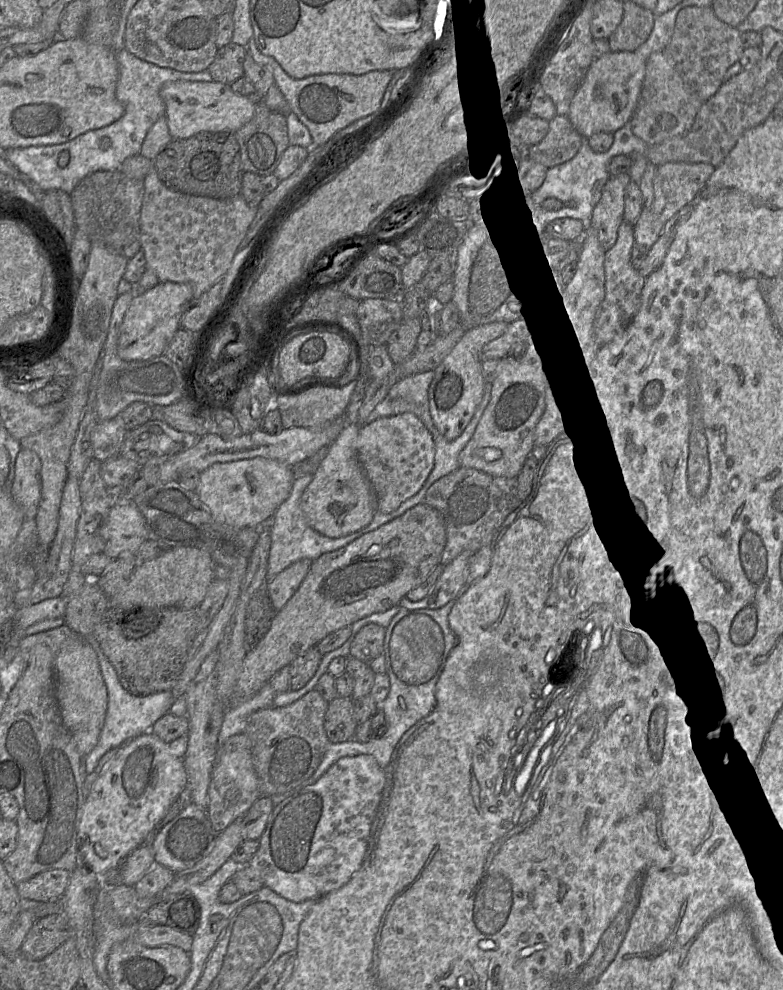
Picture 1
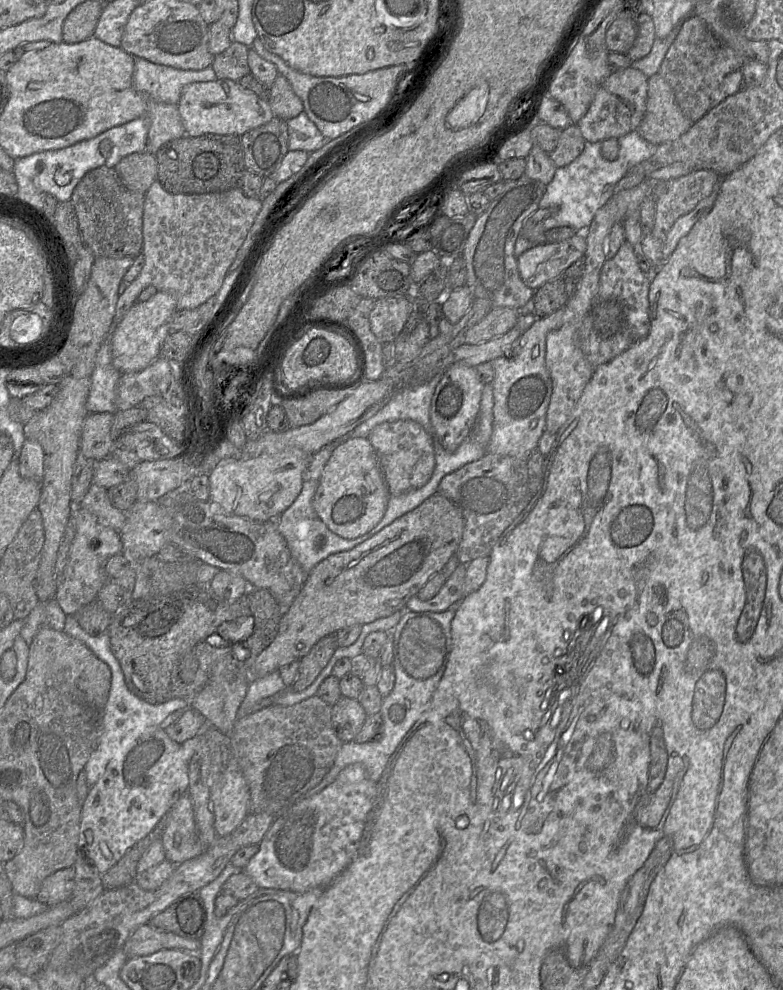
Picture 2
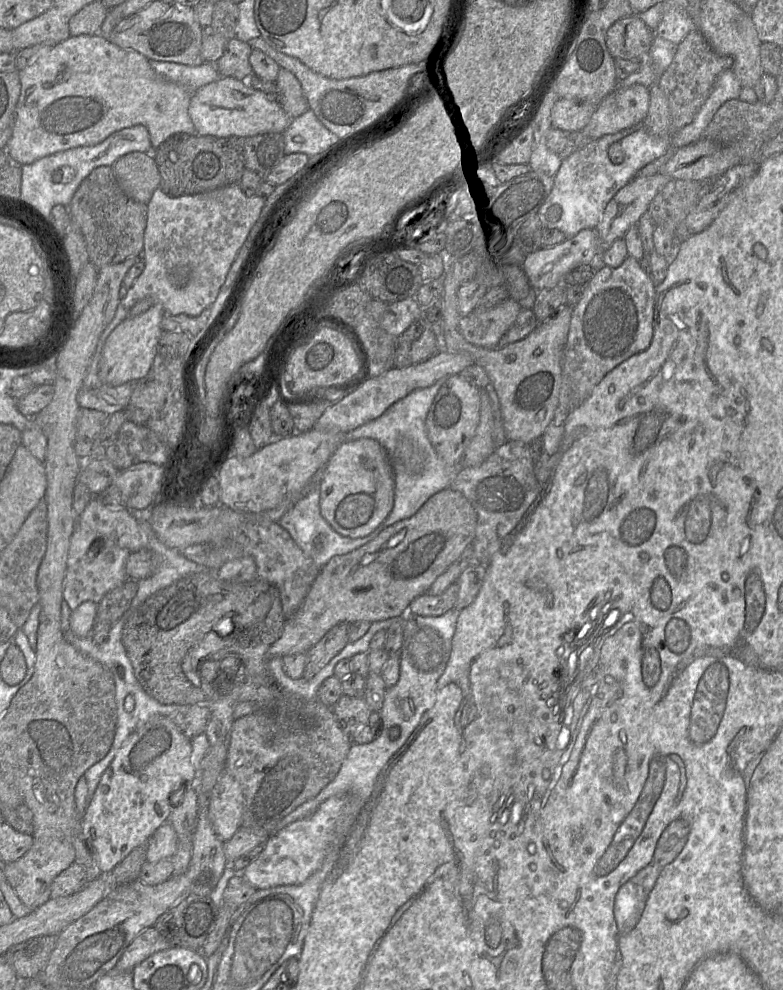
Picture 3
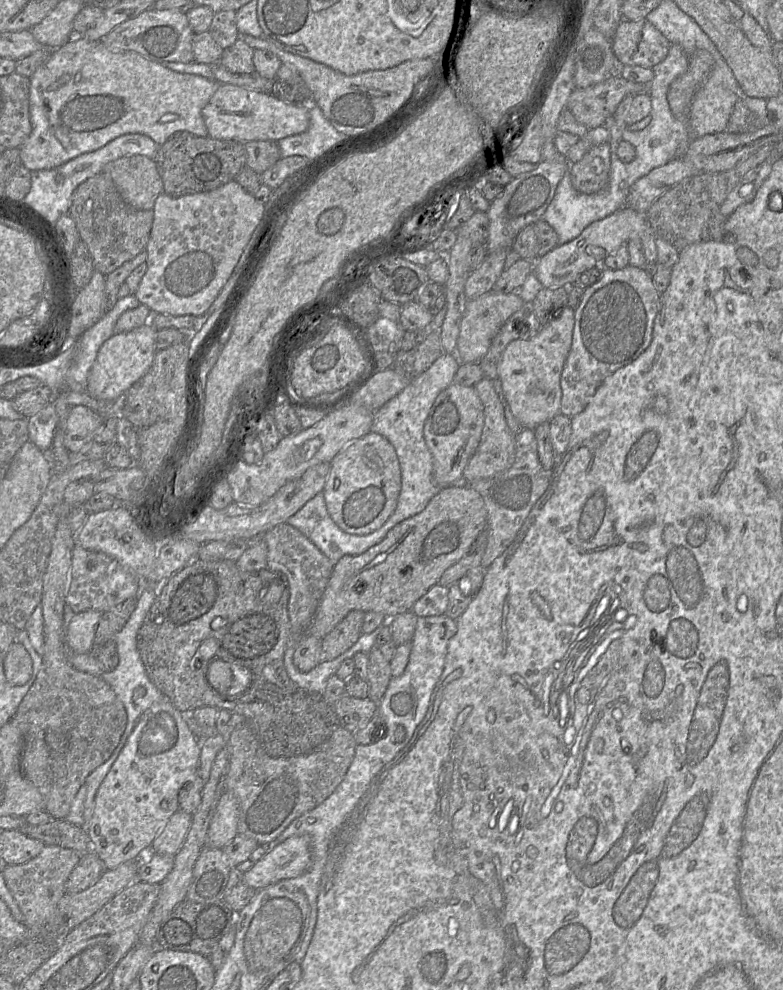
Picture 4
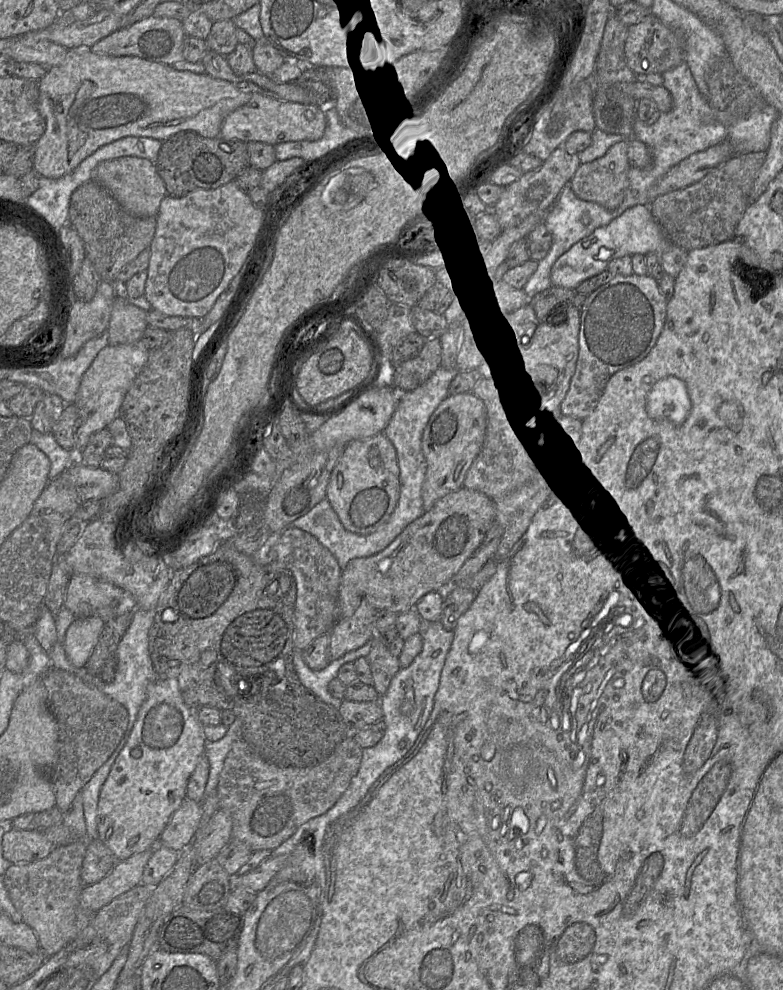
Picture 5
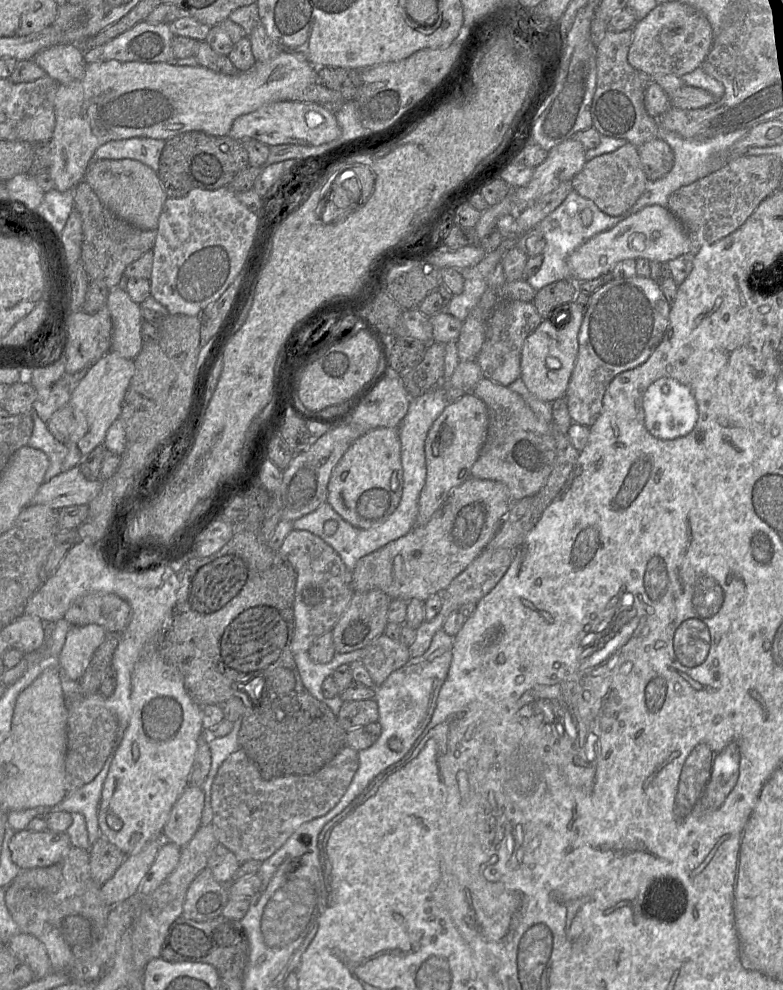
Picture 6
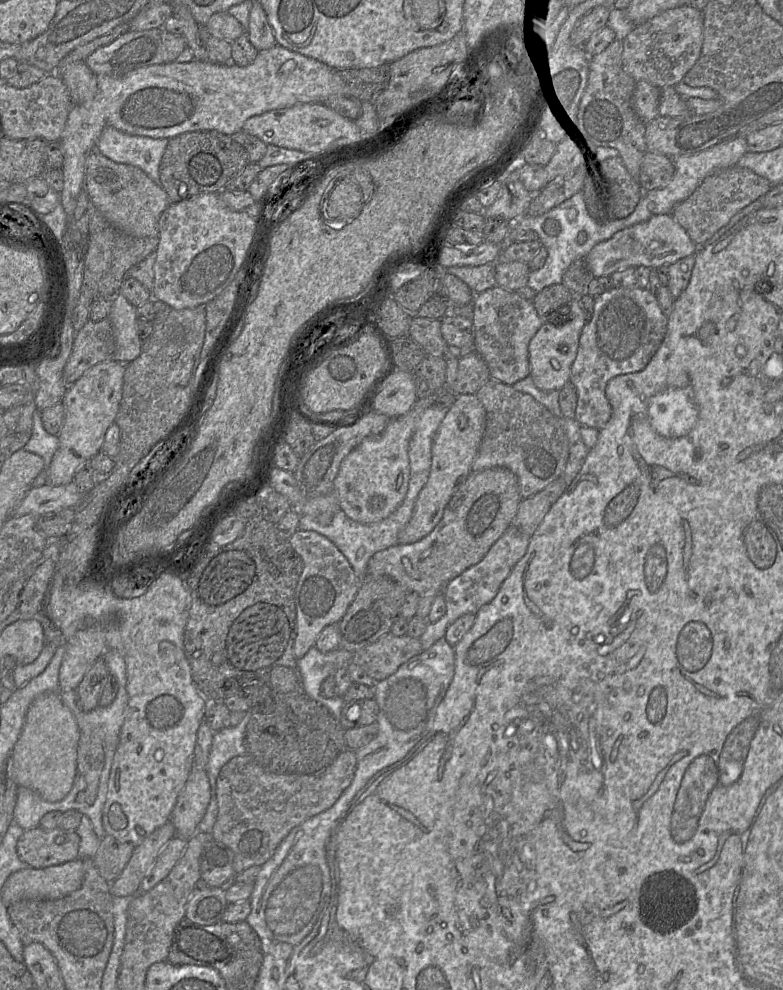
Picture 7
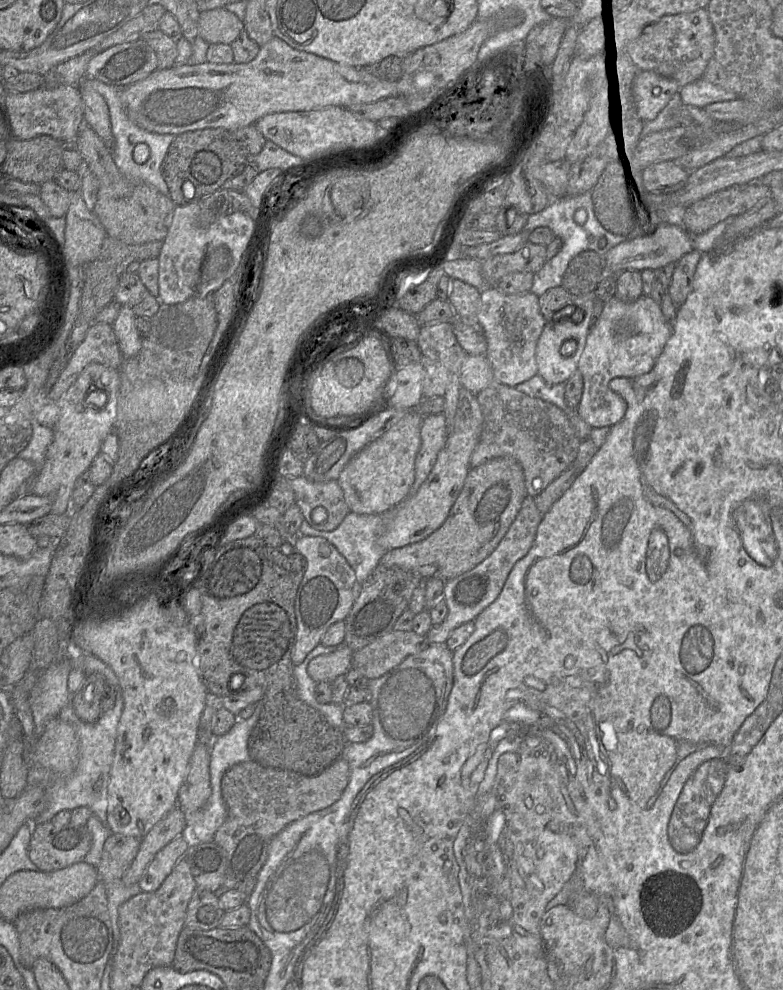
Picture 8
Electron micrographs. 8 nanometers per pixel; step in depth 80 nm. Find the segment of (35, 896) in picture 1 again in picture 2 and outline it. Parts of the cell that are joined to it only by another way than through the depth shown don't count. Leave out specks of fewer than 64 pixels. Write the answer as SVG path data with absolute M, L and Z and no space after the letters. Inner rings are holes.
M74 867L58 870L43 880L36 899L47 906L64 902L72 895L74 885Z

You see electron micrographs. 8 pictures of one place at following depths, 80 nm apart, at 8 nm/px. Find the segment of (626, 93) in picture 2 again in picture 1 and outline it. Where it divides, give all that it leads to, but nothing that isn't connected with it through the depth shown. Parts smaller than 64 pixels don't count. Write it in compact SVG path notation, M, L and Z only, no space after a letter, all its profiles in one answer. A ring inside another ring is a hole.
M635 51L608 52L595 59L571 100L567 117L584 139L598 132L614 133L627 125L635 111L645 77L645 60Z

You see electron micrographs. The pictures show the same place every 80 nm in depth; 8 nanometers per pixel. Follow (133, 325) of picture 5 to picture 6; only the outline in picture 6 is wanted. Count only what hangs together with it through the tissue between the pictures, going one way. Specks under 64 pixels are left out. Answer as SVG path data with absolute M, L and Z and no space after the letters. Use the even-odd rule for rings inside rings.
M120 288L110 289L107 307L112 318L110 351L121 357L135 359L143 347L141 338L141 306Z

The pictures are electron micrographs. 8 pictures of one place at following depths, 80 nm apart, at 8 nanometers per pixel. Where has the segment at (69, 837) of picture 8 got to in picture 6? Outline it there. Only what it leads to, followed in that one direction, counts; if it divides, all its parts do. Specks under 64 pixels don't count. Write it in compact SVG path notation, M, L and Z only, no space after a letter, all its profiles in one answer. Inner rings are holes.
M16 831L9 842L12 861L21 869L48 867L60 863L72 847L64 832Z

